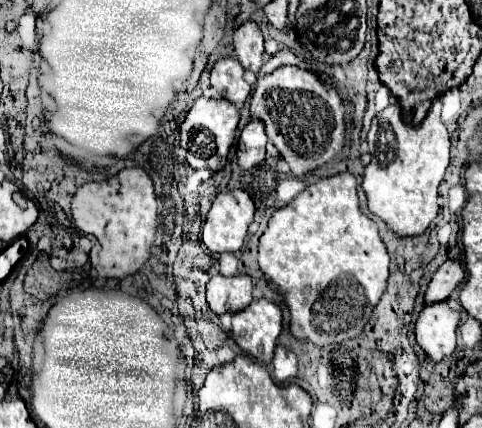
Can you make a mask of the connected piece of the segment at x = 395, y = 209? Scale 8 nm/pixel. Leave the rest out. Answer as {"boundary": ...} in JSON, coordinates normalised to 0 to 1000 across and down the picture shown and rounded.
{"boundary":[[[826,236],[780,269],[763,306],[772,376],[759,386],[751,437],[763,460],[763,488],[780,498],[822,549],[876,549],[909,502],[909,432],[934,371],[934,315],[913,278],[917,236],[896,236],[892,264],[867,297],[834,283]]]}

